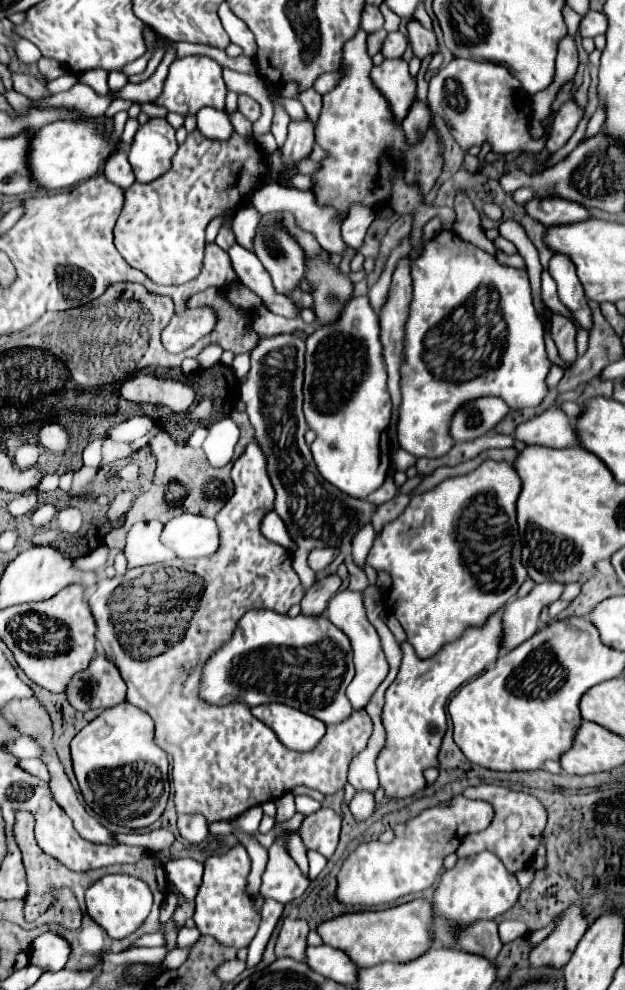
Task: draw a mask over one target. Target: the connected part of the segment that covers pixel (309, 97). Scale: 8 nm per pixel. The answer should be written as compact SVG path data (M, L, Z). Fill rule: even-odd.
M313 88L305 90L305 92L299 94L299 102L303 104L309 118L313 118L313 122L317 122L317 116L319 116L319 110L321 110L321 94L317 94Z

